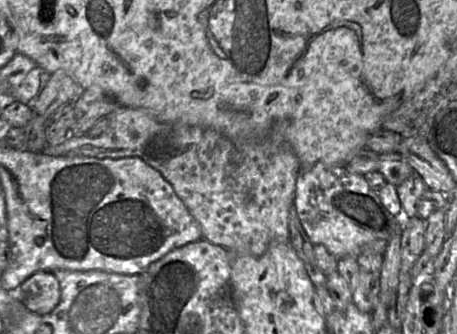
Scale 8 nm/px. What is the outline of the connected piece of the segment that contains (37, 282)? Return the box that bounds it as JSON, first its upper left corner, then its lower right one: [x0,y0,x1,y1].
[17,271,60,315]

